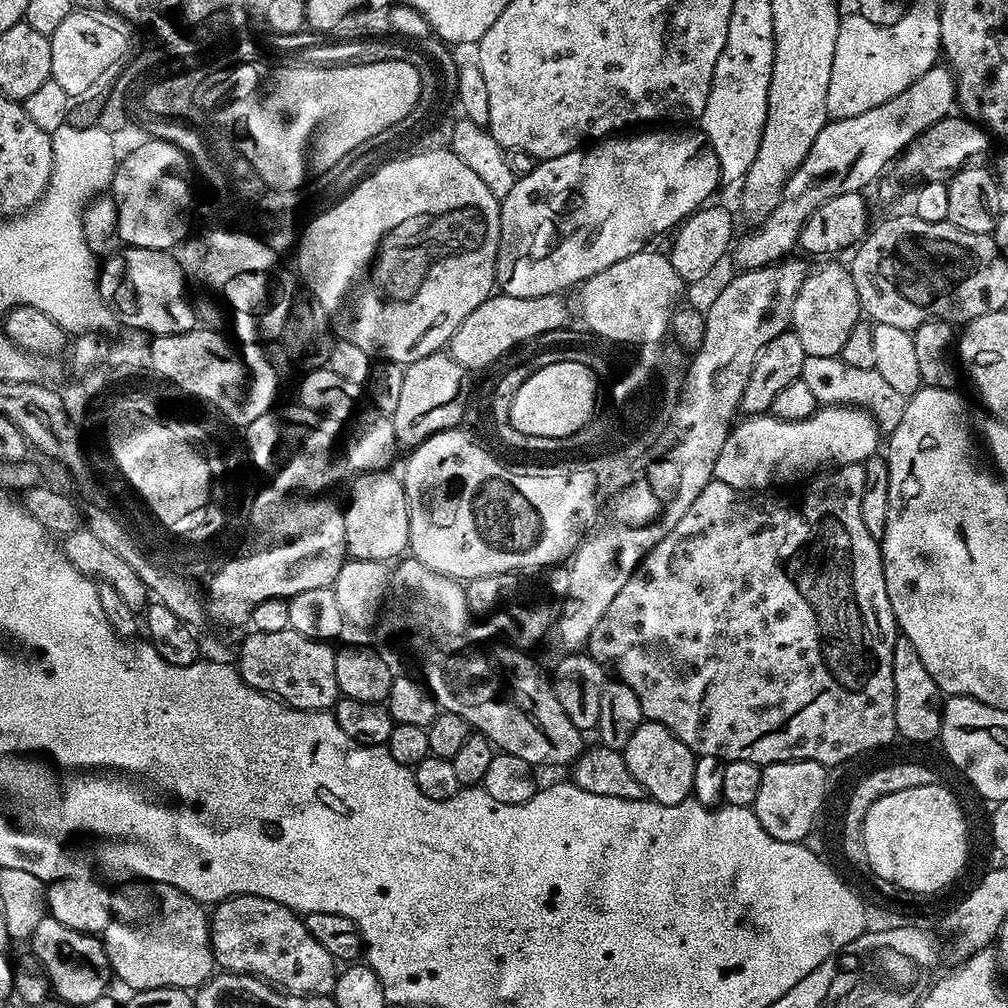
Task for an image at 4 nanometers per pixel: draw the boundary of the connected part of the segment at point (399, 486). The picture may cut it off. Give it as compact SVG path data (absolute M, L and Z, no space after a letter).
M392 470L362 472L355 479L348 492L348 504L344 508L349 557L353 560L385 562L403 557L409 551L410 538L410 510L403 479L397 473L395 476Z

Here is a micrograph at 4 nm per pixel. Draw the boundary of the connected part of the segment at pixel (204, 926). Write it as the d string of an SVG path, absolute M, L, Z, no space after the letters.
M121 883L112 893L112 921L102 933L102 939L113 977L117 981L120 979L129 990L140 992L154 990L155 987L195 990L214 975L209 913L205 905L169 884Z

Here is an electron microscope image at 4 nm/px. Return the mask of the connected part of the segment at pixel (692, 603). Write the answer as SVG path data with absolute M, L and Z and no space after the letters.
M847 464L841 468L833 468L823 474L813 475L804 486L805 488L797 496L745 494L738 491L737 488L726 486L726 482L718 482L713 478L706 486L706 490L702 490L702 494L698 494L698 498L694 498L690 510L686 510L686 514L682 514L682 518L678 518L674 530L670 530L670 534L666 534L666 538L662 538L662 542L658 542L658 546L654 546L654 550L650 550L650 554L646 554L646 558L642 558L642 562L634 570L634 574L630 574L630 582L626 582L626 586L622 586L622 590L618 590L614 602L610 602L606 614L602 614L598 626L594 626L594 634L590 634L588 639L586 645L588 655L593 656L606 670L612 671L613 668L616 671L613 672L615 679L621 680L623 684L630 686L630 690L634 690L634 694L638 697L638 706L642 706L644 719L653 720L666 726L666 730L670 730L670 734L674 734L674 738L678 738L678 742L682 742L697 756L713 756L725 762L730 760L754 762L761 766L774 762L790 762L791 760L809 760L825 766L833 766L832 764L844 764L847 760L862 755L863 752L872 752L875 748L890 743L892 739L897 739L898 733L894 718L894 646L898 639L898 629L894 610L890 610L890 598L886 598L886 578L882 570L880 545L877 537L872 536L870 530L866 530L866 526L862 523L864 466L863 464Z

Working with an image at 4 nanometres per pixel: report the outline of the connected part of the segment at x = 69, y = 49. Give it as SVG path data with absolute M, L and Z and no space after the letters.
M74 10L50 37L50 79L58 82L69 98L81 96L84 100L92 100L95 96L103 97L116 83L129 59L133 25L126 19L104 12Z

